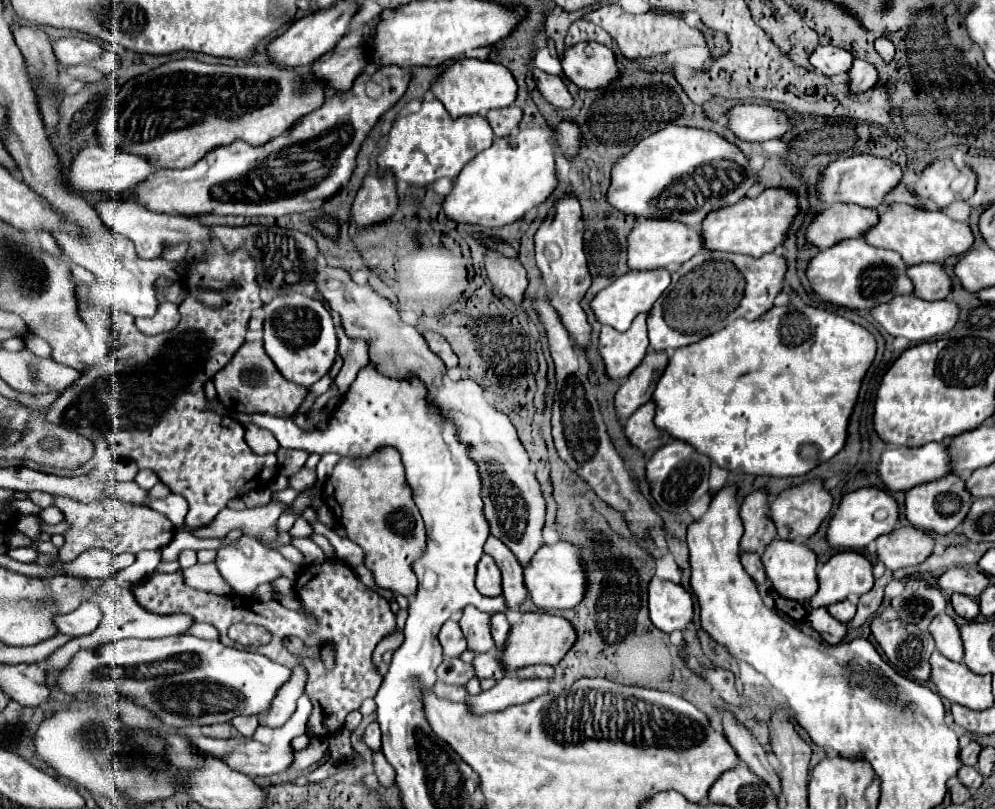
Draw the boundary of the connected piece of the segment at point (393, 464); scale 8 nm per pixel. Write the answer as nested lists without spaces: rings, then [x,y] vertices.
[[[380,447],[368,459],[340,457],[322,491],[324,503],[334,507],[334,515],[346,529],[348,539],[364,549],[366,567],[374,573],[378,587],[410,597],[418,585],[412,561],[422,553],[426,535],[418,507],[412,501],[400,453],[394,447]]]

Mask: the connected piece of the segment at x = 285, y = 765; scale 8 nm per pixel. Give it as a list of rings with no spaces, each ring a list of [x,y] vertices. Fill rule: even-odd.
[[[302,695],[298,699],[298,709],[296,713],[286,721],[286,725],[282,727],[266,727],[266,725],[258,725],[256,733],[252,737],[232,737],[232,739],[212,739],[212,737],[192,737],[192,743],[206,751],[206,753],[212,753],[220,759],[224,759],[232,769],[240,771],[240,773],[246,773],[250,777],[262,777],[262,775],[274,775],[274,773],[282,773],[282,771],[288,771],[294,763],[294,753],[292,753],[292,739],[296,735],[302,735],[306,731],[306,723],[308,723],[308,717],[312,713],[312,703],[308,701],[306,695]]]

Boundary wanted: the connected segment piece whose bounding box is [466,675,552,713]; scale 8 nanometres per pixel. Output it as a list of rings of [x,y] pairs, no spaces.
[[[506,675],[490,691],[472,695],[466,699],[466,703],[472,713],[502,711],[508,705],[528,703],[540,695],[546,695],[550,681],[552,679],[520,679],[516,675]]]

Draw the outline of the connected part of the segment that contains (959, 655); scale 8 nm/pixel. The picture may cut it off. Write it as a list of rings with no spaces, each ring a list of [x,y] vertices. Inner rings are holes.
[[[940,613],[934,617],[934,621],[930,623],[930,633],[936,641],[938,651],[948,657],[950,661],[962,661],[964,659],[964,647],[962,647],[962,639],[960,639],[960,629],[956,625],[956,621],[948,615],[948,613]]]

